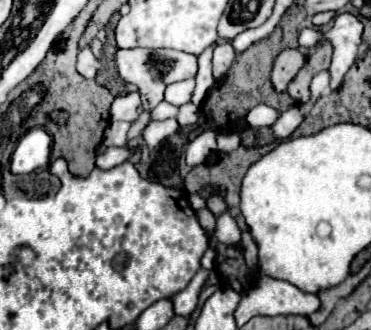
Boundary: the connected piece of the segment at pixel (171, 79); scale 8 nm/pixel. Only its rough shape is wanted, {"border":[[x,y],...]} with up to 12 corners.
{"border":[[118,48],[118,76],[148,112],[168,84],[194,78],[198,56]]}

